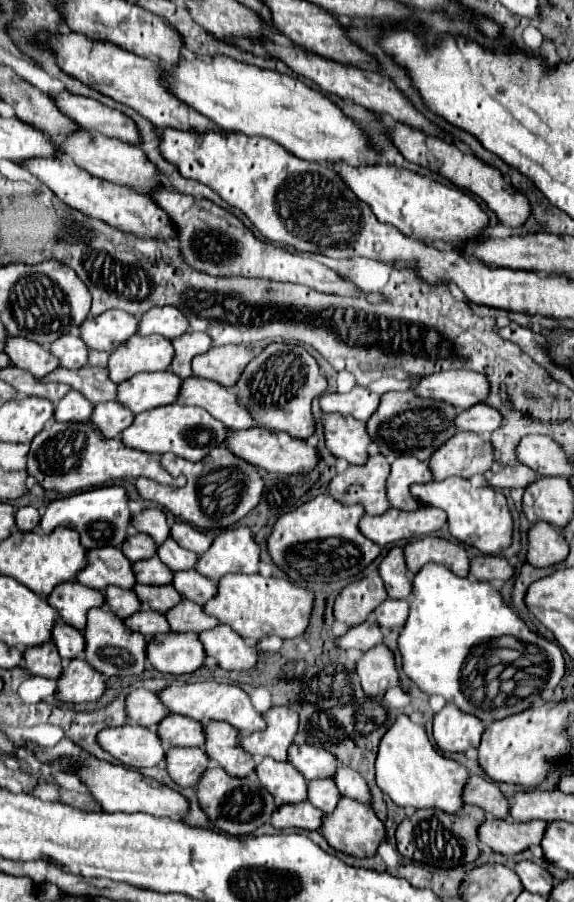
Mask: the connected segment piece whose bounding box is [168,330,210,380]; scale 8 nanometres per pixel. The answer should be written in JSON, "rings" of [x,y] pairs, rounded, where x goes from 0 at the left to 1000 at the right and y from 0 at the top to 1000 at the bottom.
{"rings":[[[328,366],[324,370],[303,375],[300,377],[300,384],[303,384],[303,401],[293,408],[307,417],[314,417],[321,421],[321,419],[328,419],[334,415],[331,399],[341,392],[355,392],[366,386],[366,373],[355,370],[355,368]]]}

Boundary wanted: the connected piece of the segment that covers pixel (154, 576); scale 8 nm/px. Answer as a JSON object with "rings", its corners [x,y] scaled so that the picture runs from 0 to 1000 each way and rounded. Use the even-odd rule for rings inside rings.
{"rings":[[[272,616],[247,621],[247,623],[233,623],[233,639],[237,645],[244,647],[268,647],[268,650],[282,650],[282,647],[296,647],[300,645],[300,632],[289,630]]]}

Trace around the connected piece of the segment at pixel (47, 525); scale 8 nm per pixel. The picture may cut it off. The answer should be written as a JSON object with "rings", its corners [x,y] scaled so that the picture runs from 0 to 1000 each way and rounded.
{"rings":[[[178,539],[160,541],[150,545],[125,548],[118,552],[94,554],[80,561],[70,585],[84,592],[98,583],[122,583],[139,592],[139,601],[146,608],[171,608],[171,605],[209,605],[220,596],[220,585],[226,581],[226,565],[223,565],[223,550],[213,539]]]}

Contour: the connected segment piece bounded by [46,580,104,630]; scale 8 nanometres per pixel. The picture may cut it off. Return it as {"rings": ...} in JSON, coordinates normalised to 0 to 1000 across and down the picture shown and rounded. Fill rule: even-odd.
{"rings":[[[108,645],[108,650],[98,650],[87,656],[87,663],[80,663],[87,667],[87,672],[94,672],[94,676],[101,676],[105,685],[143,698],[150,692],[150,678],[164,672],[178,672],[181,670],[181,661],[174,654],[164,652],[150,652],[143,647],[129,645]]]}

